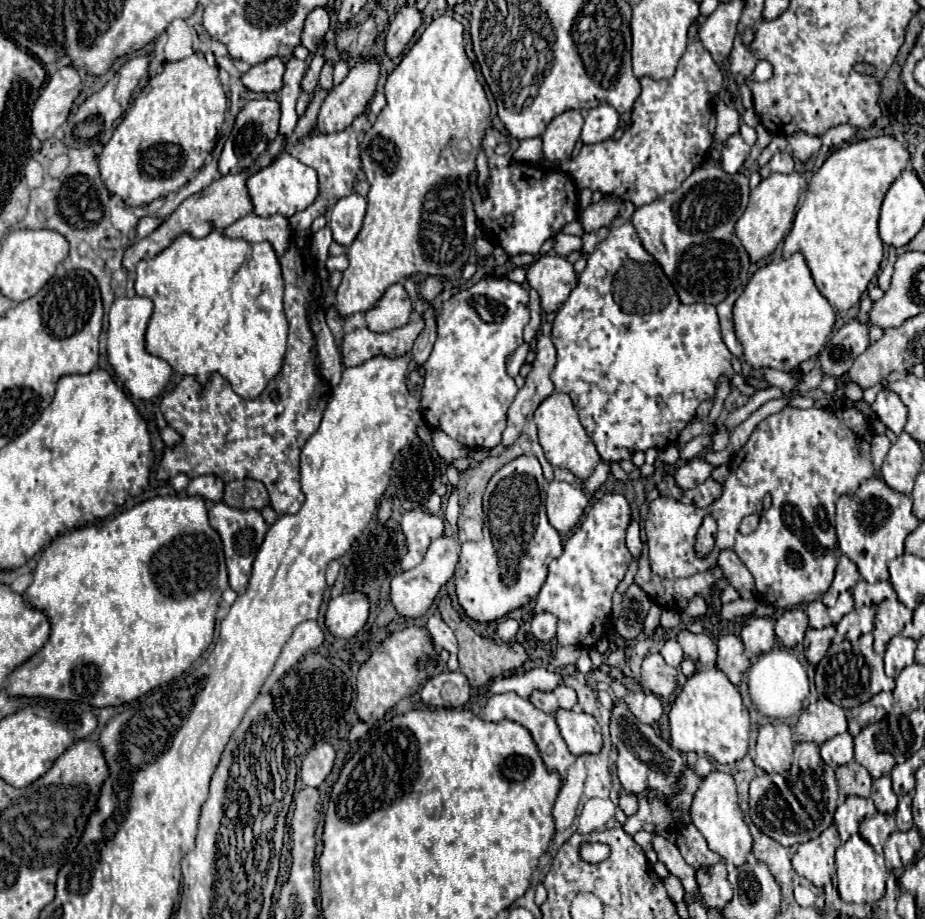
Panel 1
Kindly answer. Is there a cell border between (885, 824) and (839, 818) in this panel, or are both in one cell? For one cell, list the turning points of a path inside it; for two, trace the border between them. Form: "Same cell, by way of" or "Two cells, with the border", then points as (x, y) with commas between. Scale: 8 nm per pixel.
Two cells, with the border (858, 834), (860, 823), (864, 819), (872, 818), (877, 812)

